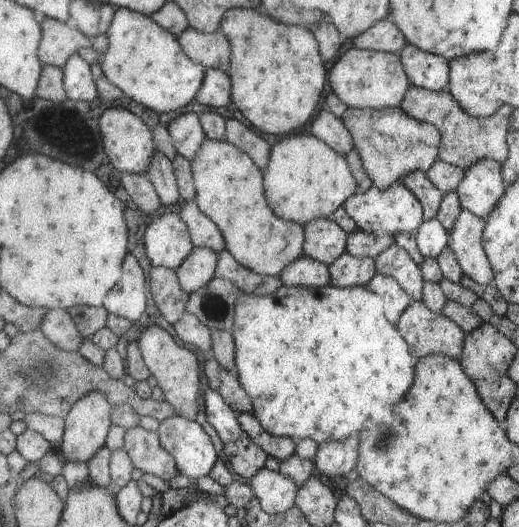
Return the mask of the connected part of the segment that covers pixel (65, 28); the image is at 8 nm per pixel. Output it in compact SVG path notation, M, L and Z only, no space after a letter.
M44 17L38 53L43 64L62 68L78 49L90 47L92 40L93 38L79 32L78 29L61 21Z

